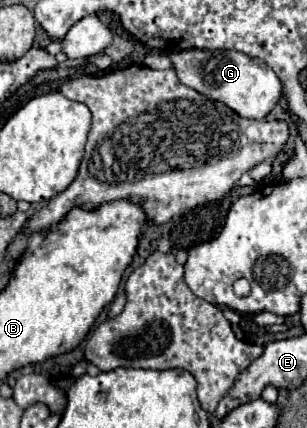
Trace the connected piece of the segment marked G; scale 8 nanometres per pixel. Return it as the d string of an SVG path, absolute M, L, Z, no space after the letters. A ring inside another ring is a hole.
M182 50L172 52L174 70L182 84L194 88L196 92L224 102L242 118L262 120L282 98L282 82L276 72L262 60L248 58L236 50Z

